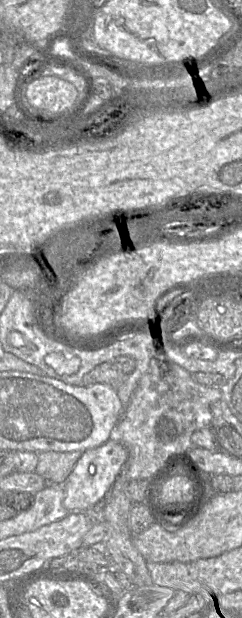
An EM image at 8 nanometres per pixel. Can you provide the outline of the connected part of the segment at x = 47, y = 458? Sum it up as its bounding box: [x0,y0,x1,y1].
[35,452,82,484]

